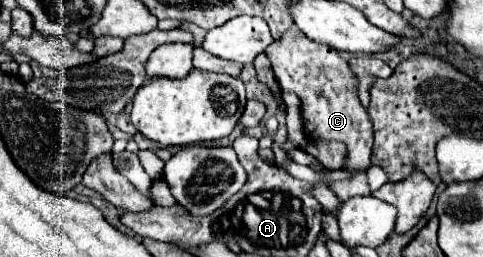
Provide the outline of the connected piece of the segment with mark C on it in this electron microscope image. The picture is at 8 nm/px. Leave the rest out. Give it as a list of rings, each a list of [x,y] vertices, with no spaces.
[[[292,26],[280,40],[266,48],[272,62],[274,76],[282,94],[292,92],[300,100],[300,116],[308,142],[342,142],[348,150],[344,158],[344,172],[356,176],[368,170],[372,154],[372,122],[366,108],[356,98],[356,78],[350,74],[348,62],[340,58],[338,50],[308,40],[296,26]]]

